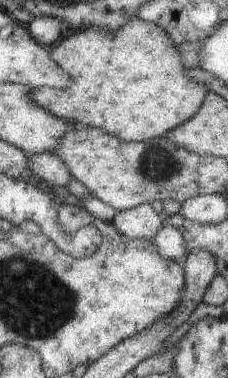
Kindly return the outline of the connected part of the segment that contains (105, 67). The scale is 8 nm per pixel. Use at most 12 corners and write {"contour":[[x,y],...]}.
{"contour":[[138,17],[51,47],[71,84],[31,100],[146,142],[208,95]]}

